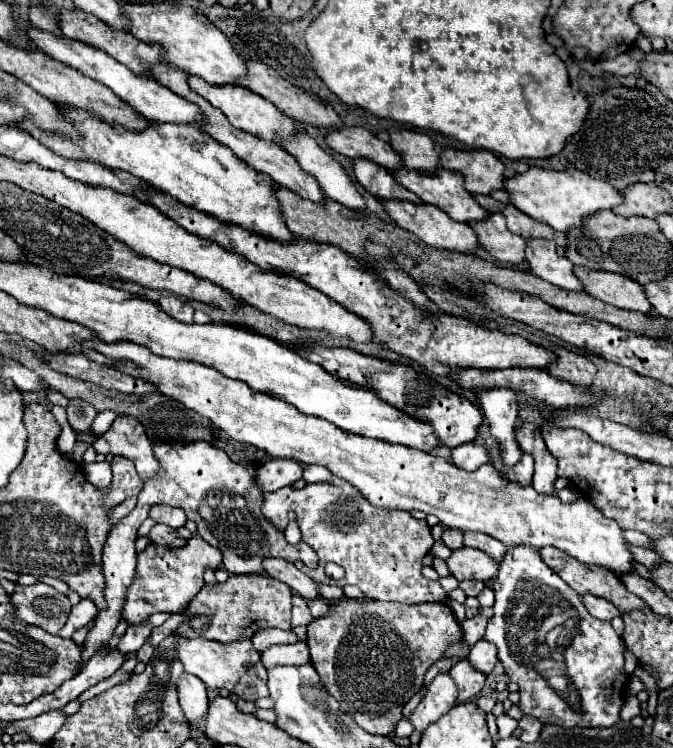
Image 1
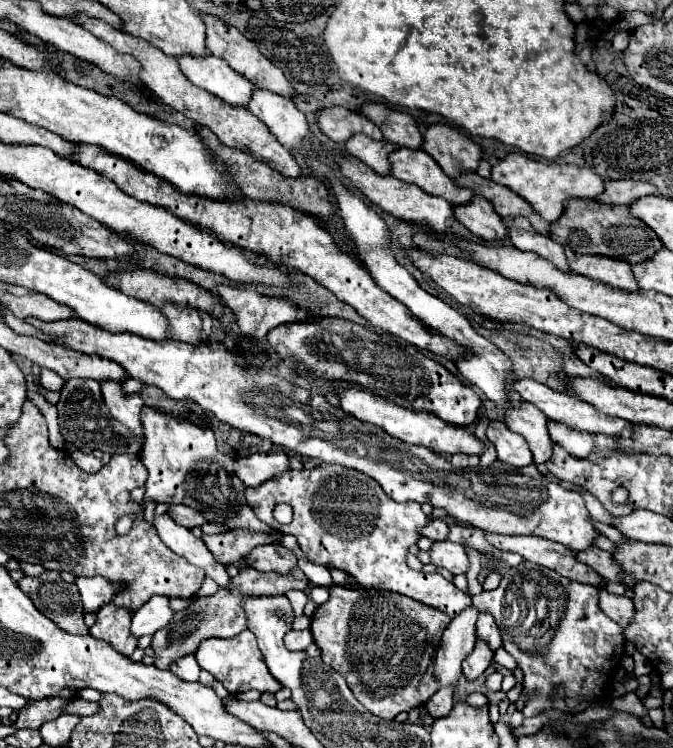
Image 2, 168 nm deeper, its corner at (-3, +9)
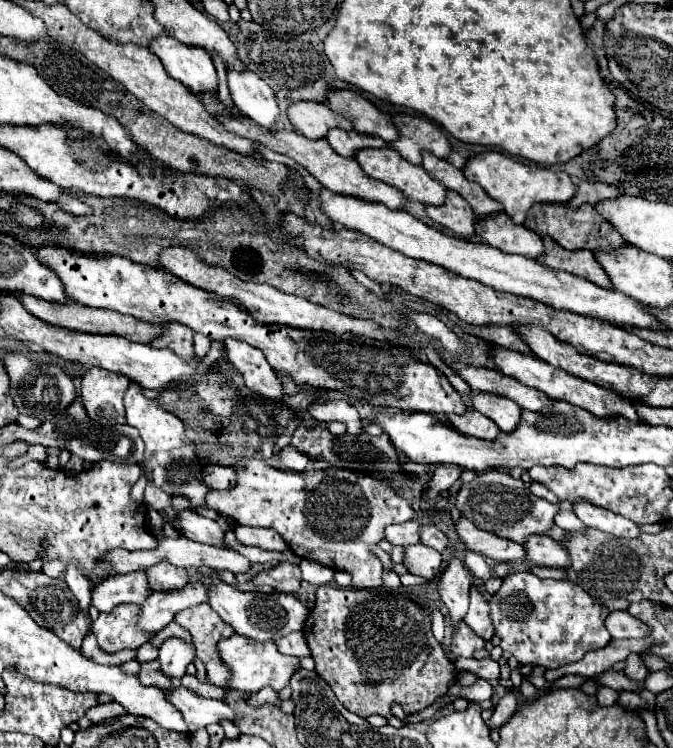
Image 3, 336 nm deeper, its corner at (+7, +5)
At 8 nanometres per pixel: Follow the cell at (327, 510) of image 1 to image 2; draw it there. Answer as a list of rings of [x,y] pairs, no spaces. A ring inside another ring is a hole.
[[[320,463],[312,471],[278,473],[258,487],[248,487],[244,497],[262,523],[270,525],[274,531],[294,535],[312,563],[342,569],[362,587],[384,587],[402,593],[440,609],[452,619],[472,603],[466,593],[442,575],[412,571],[406,565],[408,547],[420,539],[416,529],[424,527],[428,517],[422,513],[420,503],[392,501],[380,485],[364,473],[344,469],[342,465]],[[278,503],[288,503],[294,509],[290,525],[280,525],[272,517],[272,509]]]

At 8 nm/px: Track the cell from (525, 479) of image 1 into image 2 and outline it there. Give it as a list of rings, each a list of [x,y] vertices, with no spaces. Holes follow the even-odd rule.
[[[490,421],[486,429],[486,437],[496,447],[500,461],[514,465],[514,467],[532,465],[532,453],[526,445],[526,439],[510,431],[502,421]]]

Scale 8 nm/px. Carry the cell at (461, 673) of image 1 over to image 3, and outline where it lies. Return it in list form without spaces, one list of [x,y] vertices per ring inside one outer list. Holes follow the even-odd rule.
[[[460,623],[458,631],[456,631],[456,637],[452,637],[452,645],[450,645],[450,651],[456,655],[456,657],[472,657],[474,651],[482,649],[484,647],[484,639],[478,637],[476,633],[472,633],[472,629],[468,629],[466,623]]]

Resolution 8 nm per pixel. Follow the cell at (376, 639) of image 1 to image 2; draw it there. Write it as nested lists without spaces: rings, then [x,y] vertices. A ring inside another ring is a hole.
[[[332,585],[330,599],[316,609],[310,631],[312,631],[314,643],[322,651],[322,661],[334,667],[346,679],[354,697],[372,715],[384,721],[392,721],[398,713],[424,705],[440,689],[440,681],[436,679],[432,667],[434,667],[434,657],[440,645],[442,633],[448,623],[450,623],[450,617],[440,613],[438,609],[422,605],[394,591]]]

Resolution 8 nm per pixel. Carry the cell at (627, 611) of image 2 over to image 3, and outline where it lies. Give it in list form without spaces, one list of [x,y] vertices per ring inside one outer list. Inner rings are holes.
[[[610,611],[604,623],[614,639],[640,639],[648,635],[648,627],[628,611]]]

